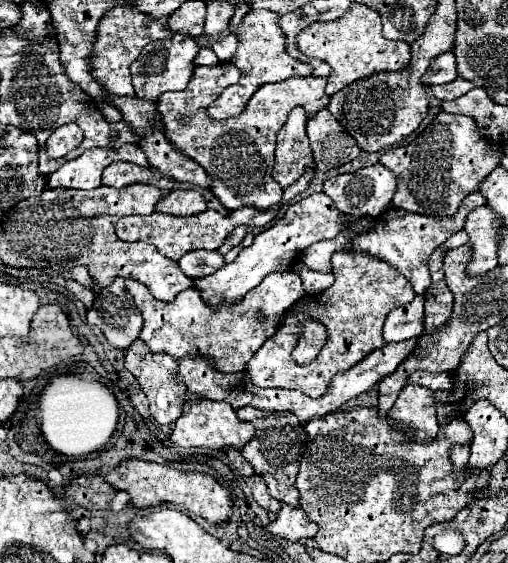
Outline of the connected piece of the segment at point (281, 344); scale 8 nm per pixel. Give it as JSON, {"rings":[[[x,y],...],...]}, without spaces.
{"rings":[[[344,249],[332,255],[331,265],[334,285],[322,293],[304,297],[304,305],[310,305],[308,315],[326,325],[328,329],[326,345],[308,365],[298,365],[292,359],[292,349],[300,339],[300,327],[304,327],[302,313],[296,313],[296,309],[292,309],[292,313],[286,317],[274,337],[268,339],[247,363],[246,369],[254,385],[296,389],[306,393],[308,397],[322,397],[328,391],[330,379],[336,373],[348,371],[366,355],[384,345],[384,319],[392,309],[408,305],[416,297],[406,277],[402,277],[390,263],[378,257],[366,255],[362,251],[356,253],[352,249]]]}

